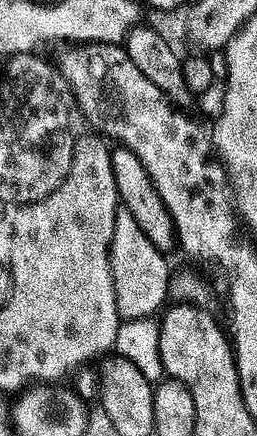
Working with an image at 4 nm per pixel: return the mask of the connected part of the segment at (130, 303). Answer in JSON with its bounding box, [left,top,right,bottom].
[111,208,173,322]

